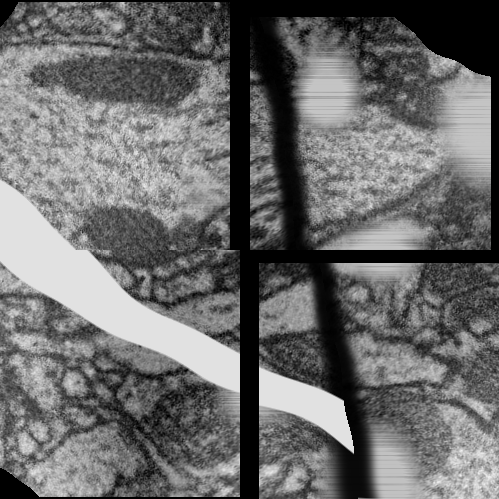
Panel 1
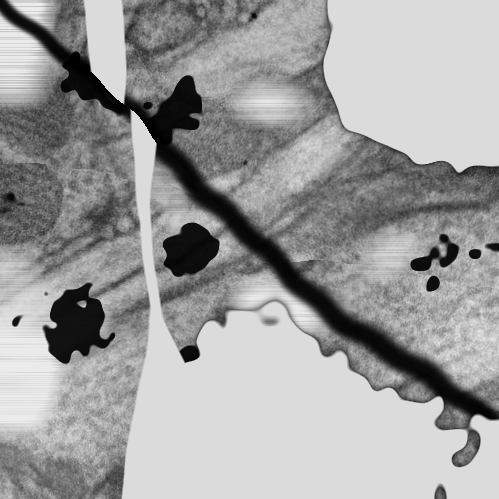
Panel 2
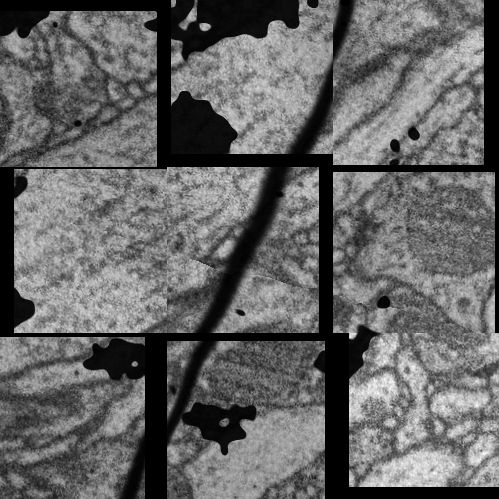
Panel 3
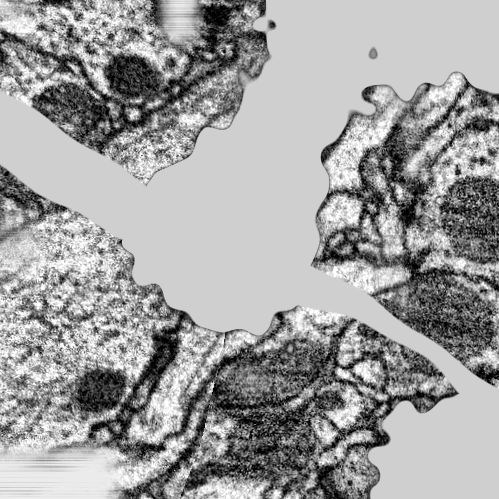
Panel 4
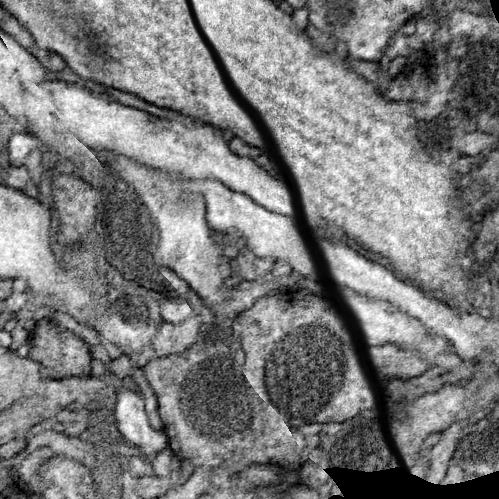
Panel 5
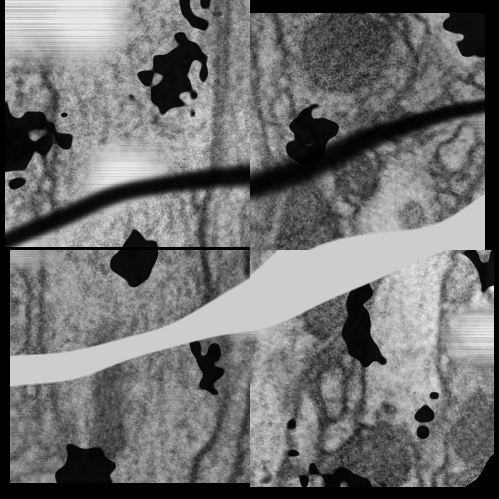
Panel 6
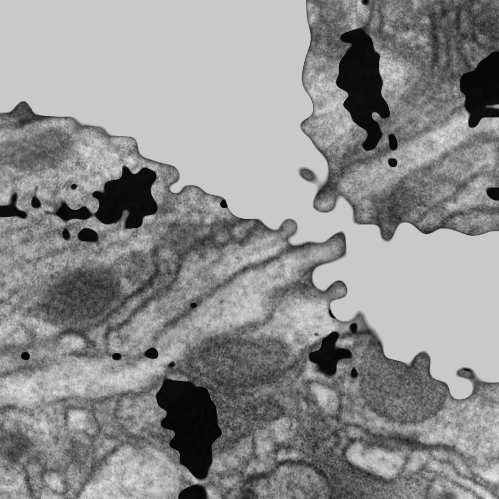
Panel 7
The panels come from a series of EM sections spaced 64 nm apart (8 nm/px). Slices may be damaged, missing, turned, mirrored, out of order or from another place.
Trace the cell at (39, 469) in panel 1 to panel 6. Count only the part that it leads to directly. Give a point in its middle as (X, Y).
(406, 313)

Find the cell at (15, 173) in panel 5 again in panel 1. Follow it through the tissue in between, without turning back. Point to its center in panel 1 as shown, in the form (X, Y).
(79, 419)

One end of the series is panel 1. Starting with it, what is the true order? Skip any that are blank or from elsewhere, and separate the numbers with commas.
1, 7, 4, 5, 2, 3, 6

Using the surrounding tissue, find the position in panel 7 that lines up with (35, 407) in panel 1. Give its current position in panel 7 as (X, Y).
(47, 459)

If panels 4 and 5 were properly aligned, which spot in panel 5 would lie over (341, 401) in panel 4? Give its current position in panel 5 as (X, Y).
(126, 320)

